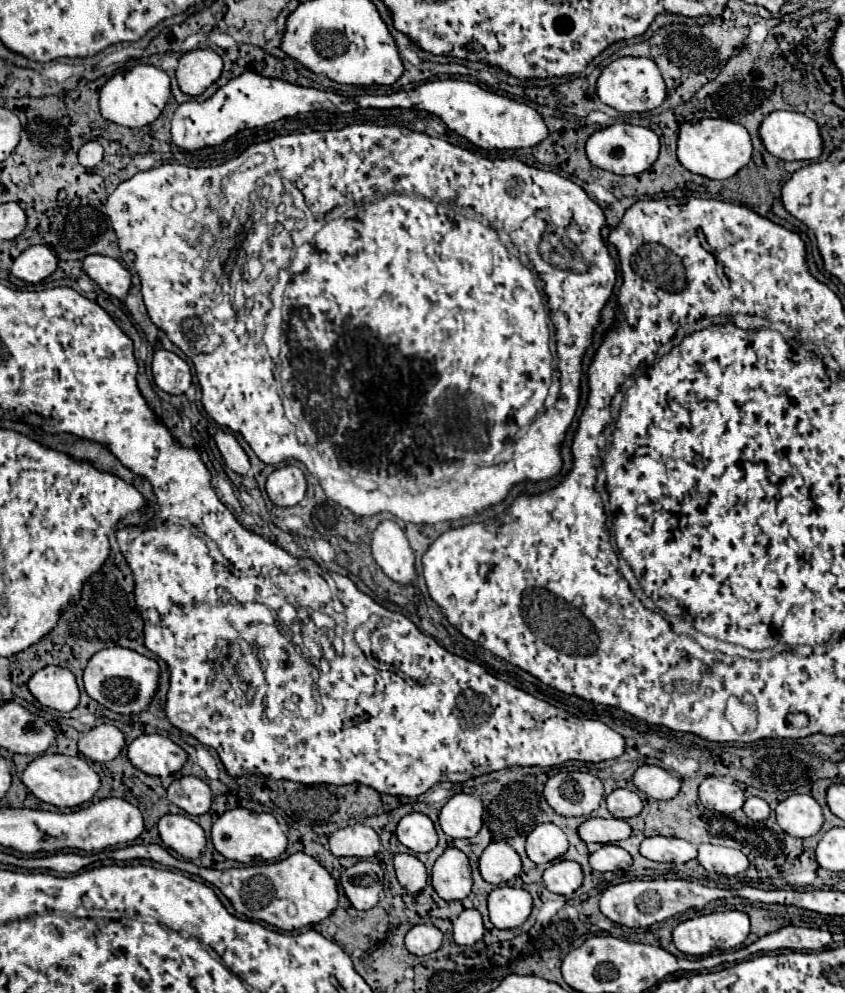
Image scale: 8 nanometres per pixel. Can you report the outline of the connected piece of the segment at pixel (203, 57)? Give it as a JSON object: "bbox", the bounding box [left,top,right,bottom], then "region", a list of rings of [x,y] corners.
{"bbox":[176,49,222,95],"region":[[[194,49],[180,57],[176,79],[186,95],[202,95],[222,73],[222,57],[210,49]]]}

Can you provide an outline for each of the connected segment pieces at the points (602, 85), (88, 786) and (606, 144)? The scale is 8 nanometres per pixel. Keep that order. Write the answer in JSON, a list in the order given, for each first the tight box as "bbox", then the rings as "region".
[{"bbox":[598,57,666,113],"region":[[[622,57],[612,61],[598,77],[598,97],[602,103],[622,113],[644,113],[660,107],[666,99],[666,85],[658,65],[652,59]]]},{"bbox":[22,755,100,807],"region":[[[40,755],[22,773],[22,783],[28,787],[28,791],[38,797],[44,803],[56,805],[56,807],[78,807],[94,797],[94,793],[100,787],[98,775],[90,769],[90,765],[82,757],[68,757],[68,755]]]},{"bbox":[586,123,660,175],"region":[[[616,123],[606,129],[600,129],[586,143],[586,153],[590,163],[594,167],[600,167],[604,171],[612,171],[618,175],[638,175],[650,169],[658,159],[658,151],[660,151],[660,141],[654,131],[638,125],[628,125],[628,123]]]}]

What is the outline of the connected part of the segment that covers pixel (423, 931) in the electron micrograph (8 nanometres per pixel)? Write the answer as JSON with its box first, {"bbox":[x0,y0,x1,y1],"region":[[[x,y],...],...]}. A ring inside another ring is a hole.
{"bbox":[404,925,442,957],"region":[[[414,925],[404,939],[406,949],[412,955],[420,955],[420,957],[438,951],[440,943],[442,943],[442,933],[430,925]]]}

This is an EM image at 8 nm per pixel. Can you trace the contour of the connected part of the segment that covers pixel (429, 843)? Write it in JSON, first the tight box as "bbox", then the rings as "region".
{"bbox":[396,813,438,853],"region":[[[408,813],[396,827],[398,841],[414,853],[428,853],[438,845],[434,823],[424,813]]]}

